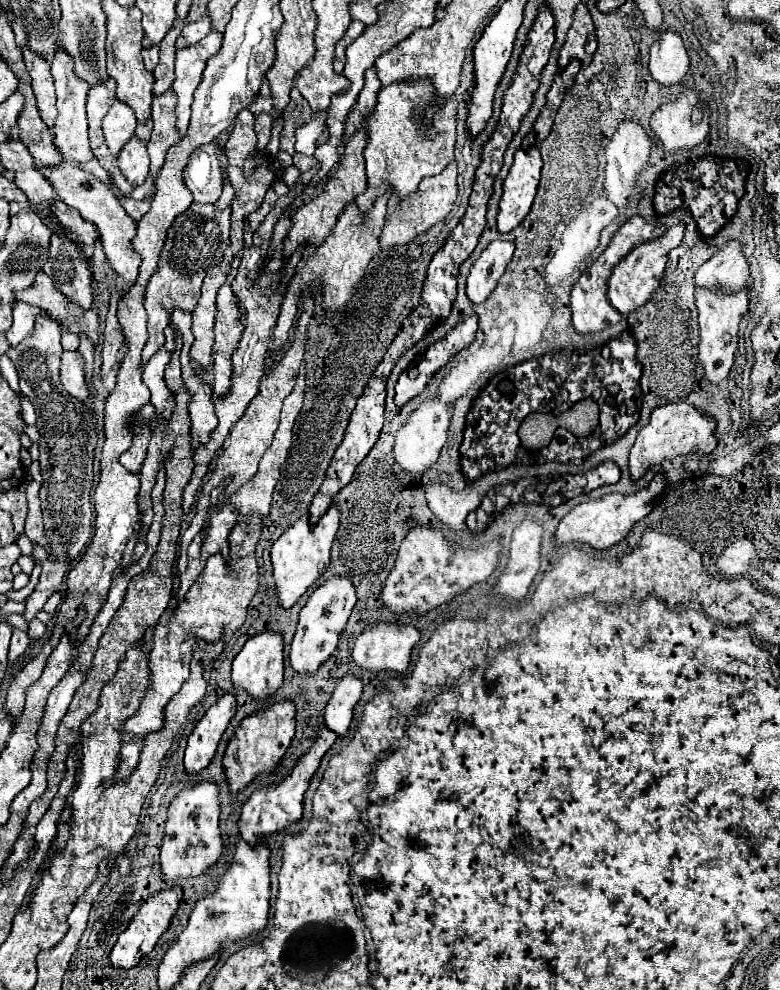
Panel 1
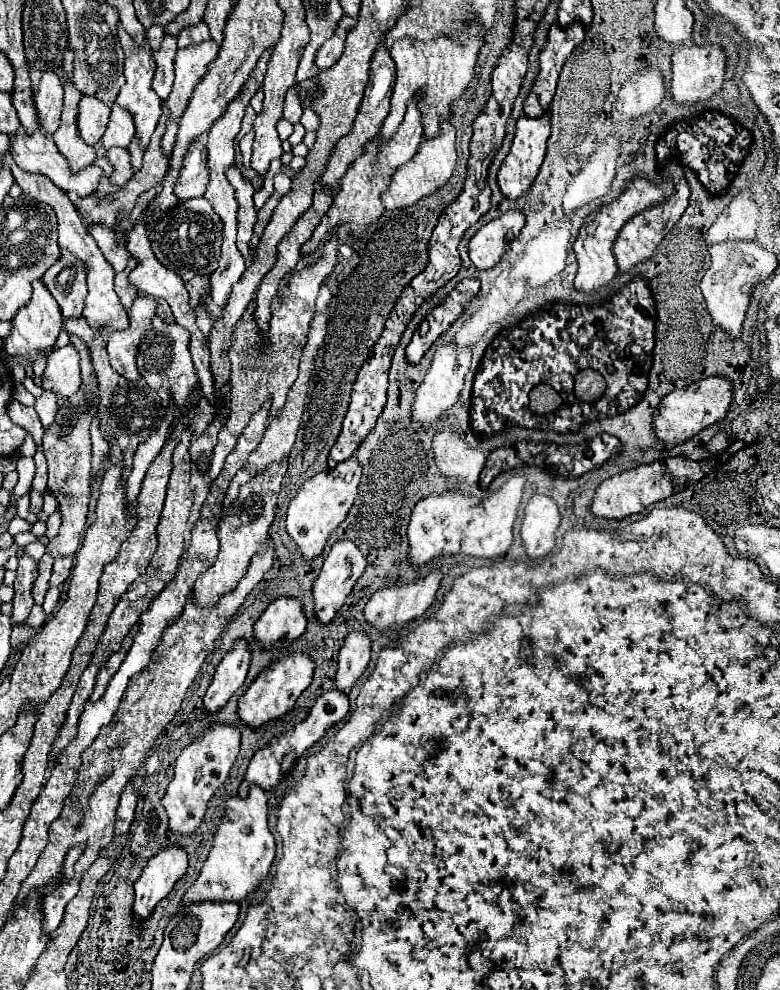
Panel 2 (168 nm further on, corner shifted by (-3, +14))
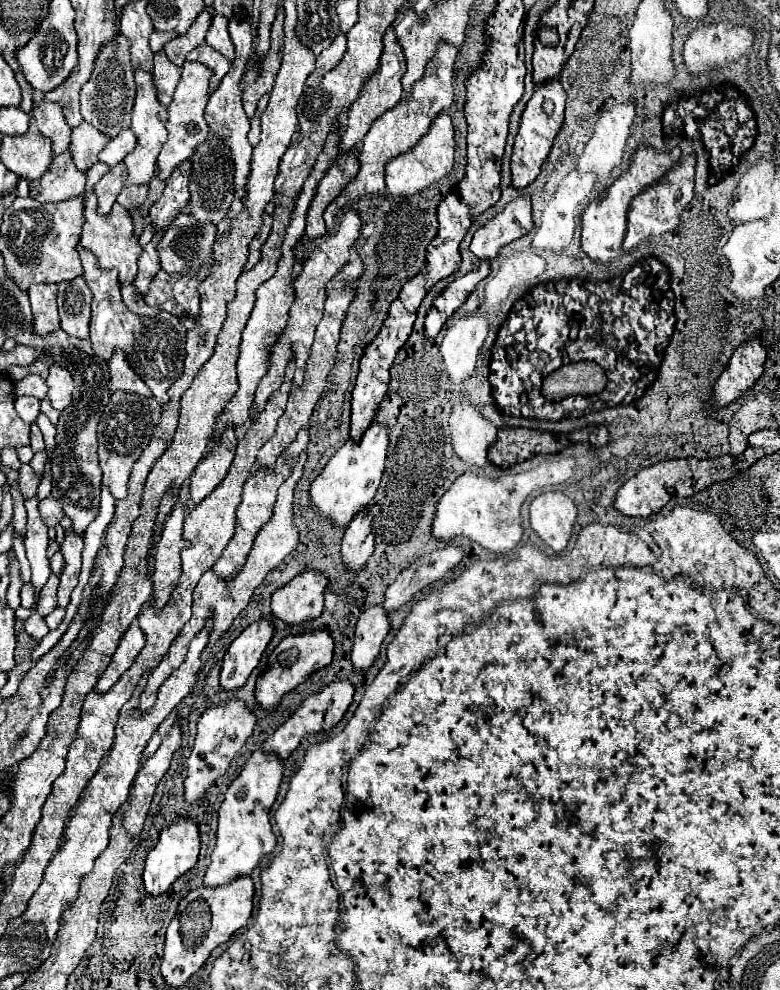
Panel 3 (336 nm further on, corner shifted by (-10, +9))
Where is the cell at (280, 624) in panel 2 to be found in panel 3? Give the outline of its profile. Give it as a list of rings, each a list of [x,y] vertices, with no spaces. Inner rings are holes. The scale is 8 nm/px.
[[[317,569],[299,573],[285,587],[271,595],[273,615],[291,625],[319,617],[323,611],[323,595],[327,587],[327,575]]]

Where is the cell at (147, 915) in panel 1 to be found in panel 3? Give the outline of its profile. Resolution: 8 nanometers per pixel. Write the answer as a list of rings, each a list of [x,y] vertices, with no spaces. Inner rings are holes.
[[[177,817],[169,827],[165,827],[159,833],[159,843],[147,853],[145,873],[143,873],[147,893],[151,893],[151,895],[165,893],[179,875],[183,875],[197,863],[197,855],[199,855],[199,827],[197,827],[197,823],[193,819]]]

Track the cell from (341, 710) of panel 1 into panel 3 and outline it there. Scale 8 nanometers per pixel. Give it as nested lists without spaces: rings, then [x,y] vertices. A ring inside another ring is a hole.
[[[373,605],[361,613],[355,627],[355,643],[351,651],[351,659],[357,669],[367,669],[375,661],[389,629],[391,623],[387,611],[381,605]]]

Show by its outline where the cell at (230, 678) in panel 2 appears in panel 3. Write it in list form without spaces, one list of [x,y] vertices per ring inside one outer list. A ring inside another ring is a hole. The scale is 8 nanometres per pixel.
[[[259,619],[251,623],[227,649],[223,669],[221,669],[221,687],[233,691],[241,687],[251,671],[257,667],[265,647],[269,645],[275,633],[275,625],[269,619]]]

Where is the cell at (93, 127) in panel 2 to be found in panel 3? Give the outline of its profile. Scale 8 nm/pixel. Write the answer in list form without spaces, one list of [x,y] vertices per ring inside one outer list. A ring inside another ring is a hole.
[[[81,123],[71,131],[71,143],[69,143],[69,153],[77,165],[79,171],[87,171],[93,163],[97,163],[99,151],[107,145],[107,137],[99,133],[93,125]]]

